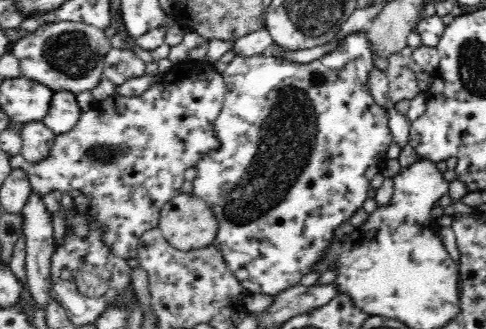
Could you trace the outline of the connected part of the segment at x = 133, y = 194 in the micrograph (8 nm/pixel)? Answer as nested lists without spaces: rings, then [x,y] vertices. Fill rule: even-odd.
[[[185,60],[158,77],[156,83],[141,96],[123,98],[109,96],[88,112],[82,112],[77,124],[55,137],[51,154],[39,164],[25,165],[32,194],[43,197],[49,192],[69,193],[79,190],[88,198],[91,208],[91,227],[101,234],[101,243],[121,259],[138,256],[141,238],[145,232],[158,227],[162,206],[181,193],[185,170],[194,167],[209,150],[218,146],[213,134],[213,121],[222,109],[220,73],[193,68]]]

